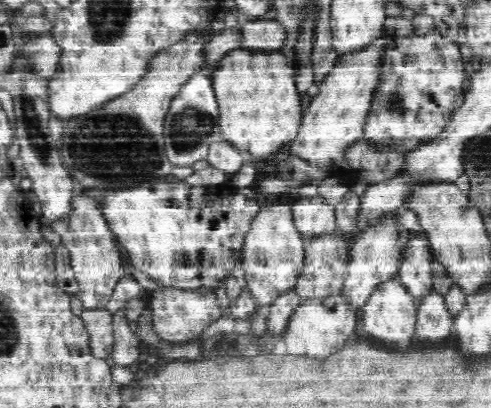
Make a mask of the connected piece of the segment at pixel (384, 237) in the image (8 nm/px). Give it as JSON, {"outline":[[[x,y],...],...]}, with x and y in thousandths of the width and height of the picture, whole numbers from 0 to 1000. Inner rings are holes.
{"outline":[[[792,527],[774,551],[764,551],[735,571],[735,578],[717,598],[707,640],[695,730],[711,748],[711,760],[731,770],[731,762],[749,743],[754,725],[768,703],[813,672],[809,647],[809,566],[800,564],[800,537]]]}

